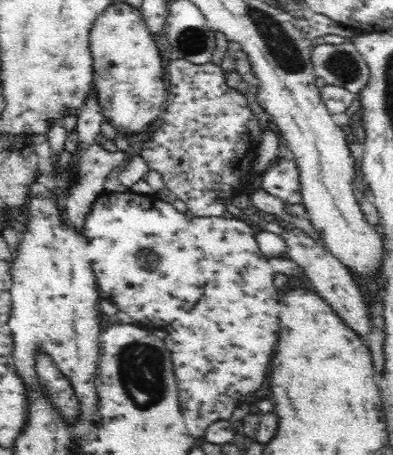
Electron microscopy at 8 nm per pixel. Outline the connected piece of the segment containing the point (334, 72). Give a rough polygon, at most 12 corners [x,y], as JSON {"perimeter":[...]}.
{"perimeter":[[317,41],[310,58],[317,77],[353,94],[370,67],[349,41]]}

